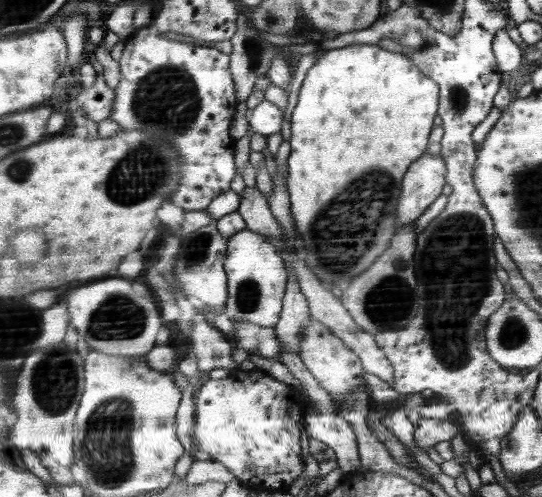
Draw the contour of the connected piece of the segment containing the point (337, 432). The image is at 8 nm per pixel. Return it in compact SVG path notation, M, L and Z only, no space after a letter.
M309 407L303 425L309 438L322 441L336 453L339 469L344 473L358 469L358 443L350 422L339 416L321 417L321 413Z

